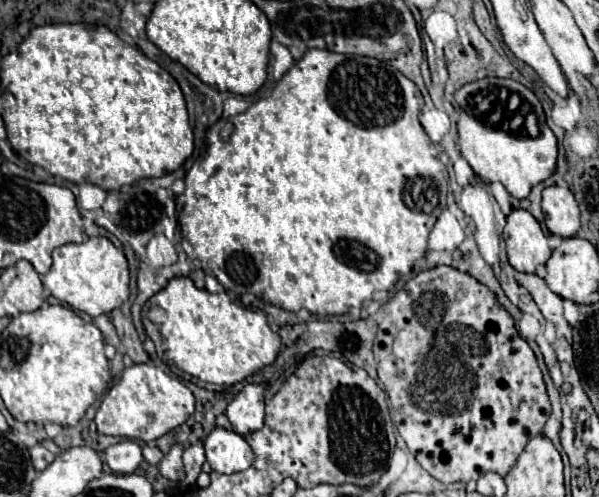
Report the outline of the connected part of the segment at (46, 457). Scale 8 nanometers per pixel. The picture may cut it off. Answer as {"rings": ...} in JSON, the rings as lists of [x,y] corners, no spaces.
{"rings":[[[34,446],[34,448],[30,448],[30,458],[32,458],[34,468],[40,472],[54,460],[54,454],[50,450],[46,450],[44,446]]]}

